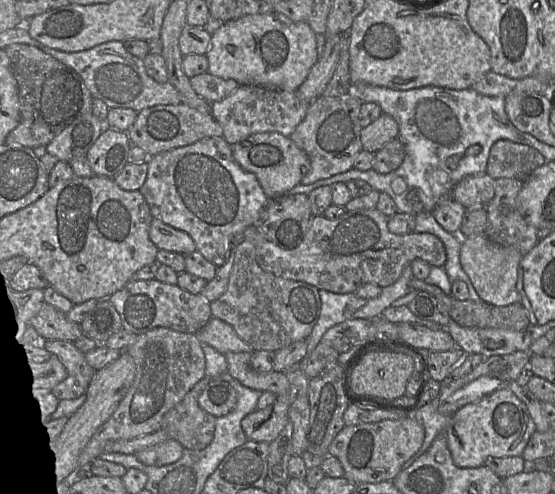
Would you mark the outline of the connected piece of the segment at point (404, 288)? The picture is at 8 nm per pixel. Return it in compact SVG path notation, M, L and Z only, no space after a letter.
M409 264L403 269L401 276L395 283L382 288L381 293L376 298L369 300L357 297L353 293L337 294L326 290L319 290L321 300L320 316L312 330L312 333L306 339L307 356L299 363L300 369L304 372L309 354L316 348L328 329L347 319L376 319L381 317L382 312L386 308L390 307L393 301L405 296L410 291L410 281L413 277L414 275L411 264Z

